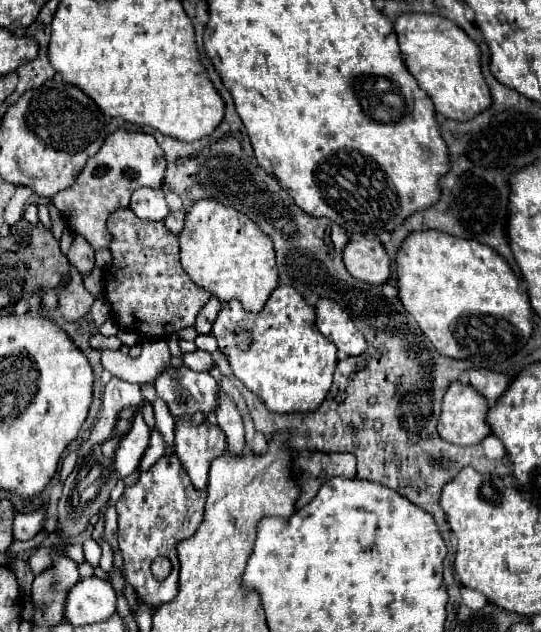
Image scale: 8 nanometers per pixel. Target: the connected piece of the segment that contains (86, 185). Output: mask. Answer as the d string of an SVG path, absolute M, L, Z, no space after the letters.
M117 130L109 134L101 150L89 158L85 170L77 176L73 186L57 192L51 200L57 210L65 216L69 230L75 234L83 234L89 244L99 248L109 248L109 232L107 218L113 210L129 206L129 198L133 190L141 186L161 186L165 178L165 158L163 150L151 134L145 132L129 132Z

